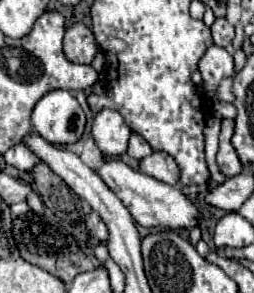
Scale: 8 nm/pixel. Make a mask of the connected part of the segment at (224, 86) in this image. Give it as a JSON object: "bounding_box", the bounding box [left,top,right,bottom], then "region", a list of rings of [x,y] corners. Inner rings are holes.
{"bounding_box":[217,78,235,103],"region":[[[224,78],[218,87],[217,96],[220,101],[233,103],[235,97],[232,93],[233,78]]]}

